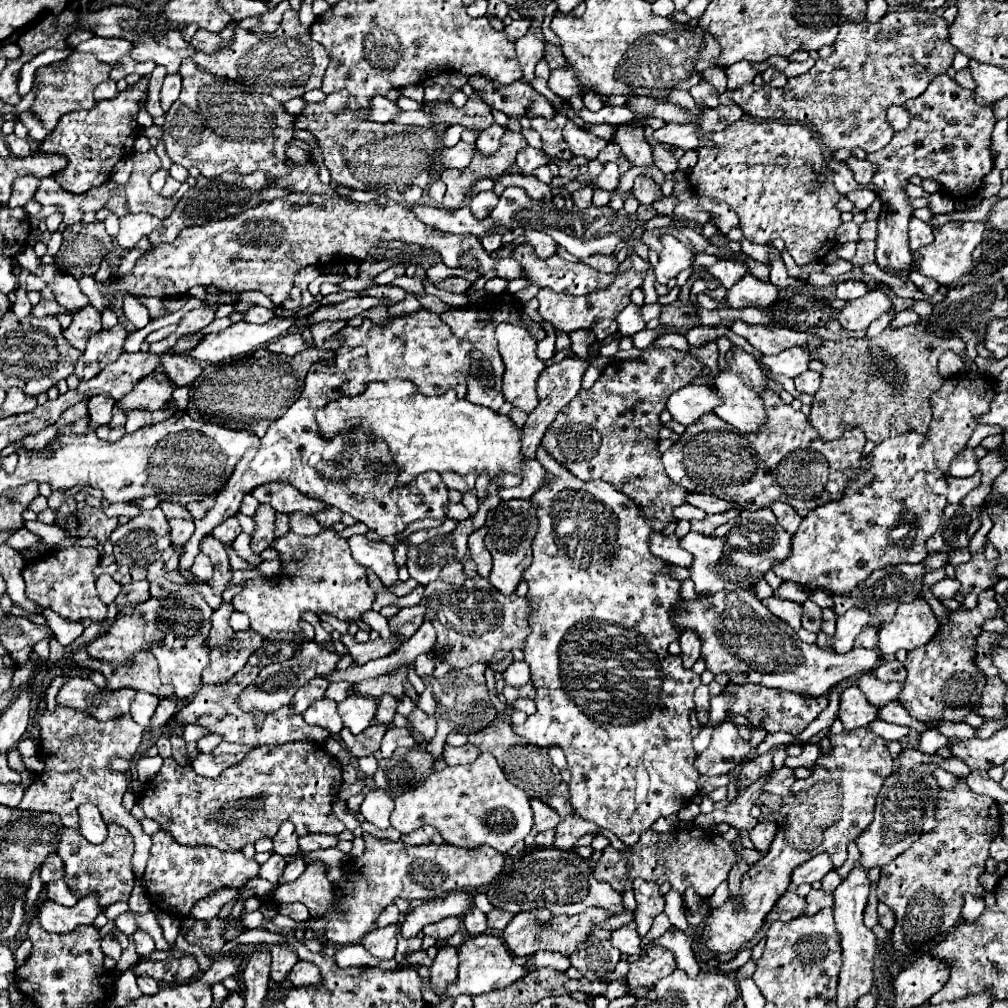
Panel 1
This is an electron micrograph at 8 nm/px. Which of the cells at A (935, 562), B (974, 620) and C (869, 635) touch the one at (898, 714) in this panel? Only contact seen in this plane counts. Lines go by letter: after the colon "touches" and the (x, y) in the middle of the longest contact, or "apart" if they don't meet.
A: apart
B: touches (909, 713)
C: apart

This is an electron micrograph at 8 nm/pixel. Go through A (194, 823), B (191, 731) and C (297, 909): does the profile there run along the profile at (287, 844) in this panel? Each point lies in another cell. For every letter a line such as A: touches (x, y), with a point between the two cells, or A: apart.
A: touches (292, 826)
B: apart
C: apart

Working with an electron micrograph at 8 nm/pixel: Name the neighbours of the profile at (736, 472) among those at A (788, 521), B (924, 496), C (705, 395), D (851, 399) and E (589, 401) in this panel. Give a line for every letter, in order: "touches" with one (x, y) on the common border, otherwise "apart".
A: touches (789, 505)
B: touches (843, 490)
C: touches (699, 418)
D: touches (838, 437)
E: touches (671, 479)

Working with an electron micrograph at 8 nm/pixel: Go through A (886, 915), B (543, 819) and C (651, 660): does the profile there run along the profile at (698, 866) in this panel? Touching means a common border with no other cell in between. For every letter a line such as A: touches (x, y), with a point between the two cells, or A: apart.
A: apart
B: apart
C: touches (640, 837)

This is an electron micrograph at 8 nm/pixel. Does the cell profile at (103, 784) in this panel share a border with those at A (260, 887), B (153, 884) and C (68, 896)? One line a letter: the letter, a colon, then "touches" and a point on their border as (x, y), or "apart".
A: apart
B: touches (149, 856)
C: apart

